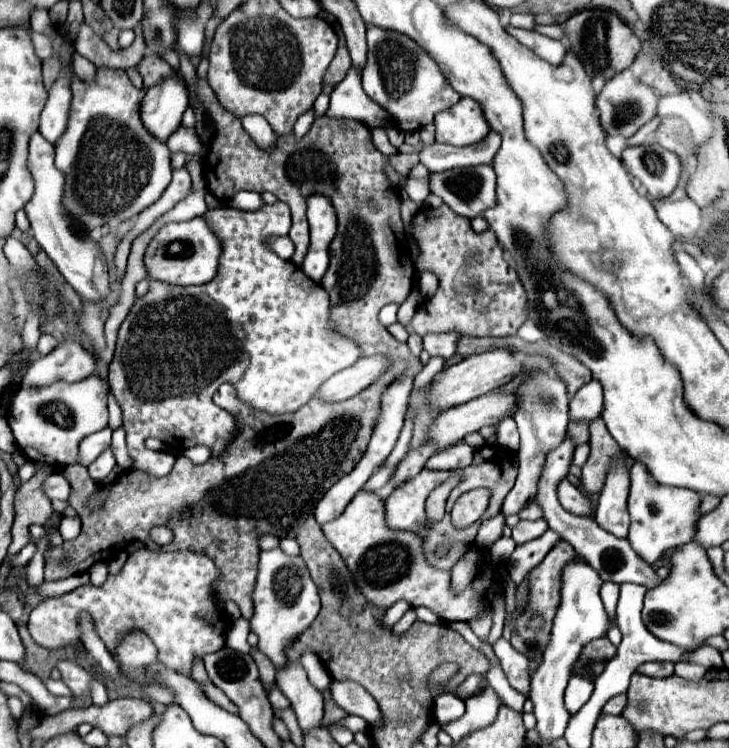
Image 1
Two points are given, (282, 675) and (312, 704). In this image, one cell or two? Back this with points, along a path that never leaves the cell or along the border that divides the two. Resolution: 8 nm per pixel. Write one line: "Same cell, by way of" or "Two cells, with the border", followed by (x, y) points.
Same cell, by way of (299, 688)

